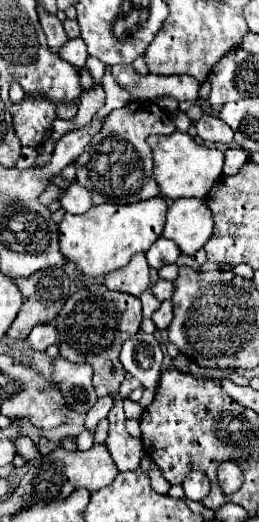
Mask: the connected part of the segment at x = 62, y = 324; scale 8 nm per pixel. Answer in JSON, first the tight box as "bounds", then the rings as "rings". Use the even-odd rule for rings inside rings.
{"bounds":[59,285,141,397],"rings":[[[91,285],[73,293],[63,305],[59,321],[59,345],[61,355],[73,363],[89,363],[95,369],[93,385],[99,397],[113,395],[119,391],[119,385],[125,377],[123,367],[119,367],[119,349],[131,333],[141,325],[141,301],[127,293],[109,291],[105,285]],[[115,365],[115,371],[111,369]]]}

